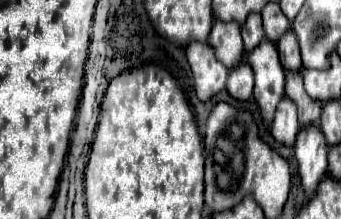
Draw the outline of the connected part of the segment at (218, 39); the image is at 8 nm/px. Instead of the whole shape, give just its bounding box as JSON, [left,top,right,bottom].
[209,20,245,70]

